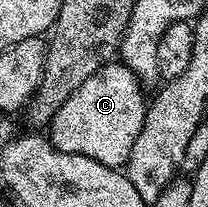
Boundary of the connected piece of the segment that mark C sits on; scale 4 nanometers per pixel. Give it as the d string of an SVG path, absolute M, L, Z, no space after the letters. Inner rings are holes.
M120 61L106 62L94 74L87 76L87 80L83 80L80 90L67 96L67 100L58 108L57 115L53 117L51 123L53 145L58 150L72 154L82 154L84 150L89 150L91 158L107 167L116 169L124 167L129 161L131 148L135 148L135 136L139 136L145 119L147 98L141 95L141 90L143 90L142 83L138 82L137 77Z

